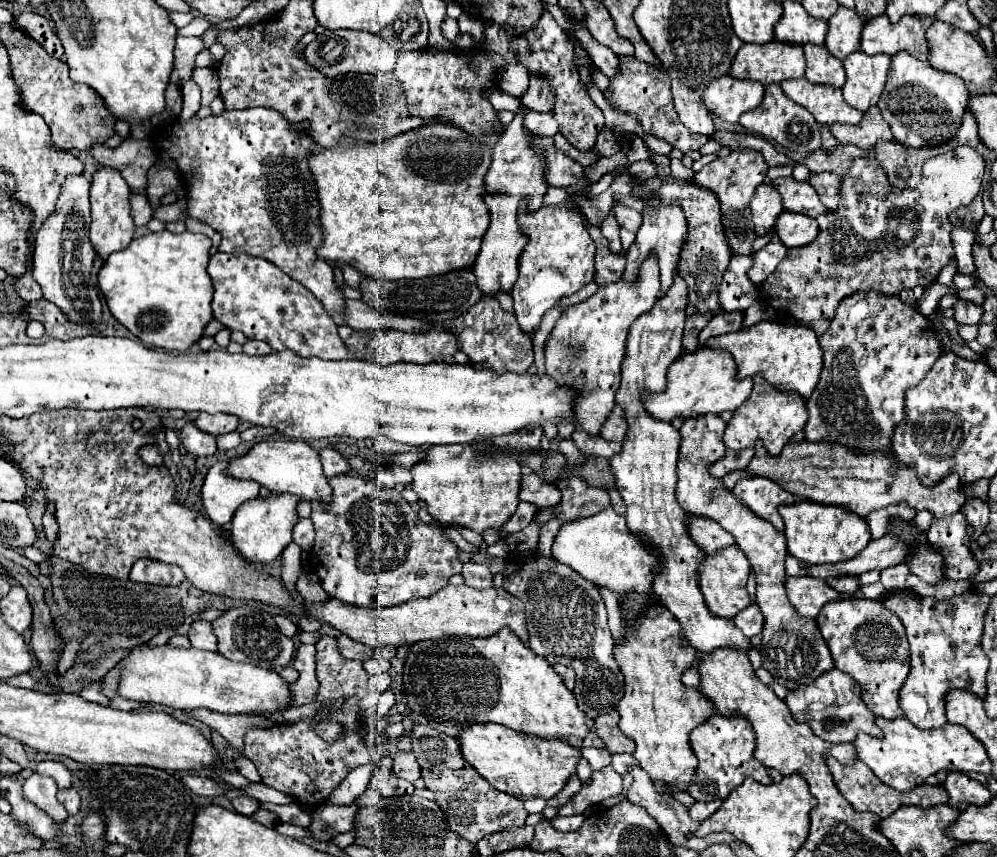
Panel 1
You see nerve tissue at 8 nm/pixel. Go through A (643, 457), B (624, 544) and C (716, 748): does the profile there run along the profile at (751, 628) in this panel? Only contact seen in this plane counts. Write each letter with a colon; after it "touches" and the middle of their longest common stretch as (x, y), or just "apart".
A: touches (739, 629)
B: apart
C: apart

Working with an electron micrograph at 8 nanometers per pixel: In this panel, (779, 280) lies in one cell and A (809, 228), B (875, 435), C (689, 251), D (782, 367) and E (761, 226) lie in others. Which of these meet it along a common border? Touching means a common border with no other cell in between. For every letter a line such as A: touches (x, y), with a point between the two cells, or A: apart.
A: touches (809, 242)
B: touches (852, 294)
C: apart
D: touches (810, 328)
E: apart

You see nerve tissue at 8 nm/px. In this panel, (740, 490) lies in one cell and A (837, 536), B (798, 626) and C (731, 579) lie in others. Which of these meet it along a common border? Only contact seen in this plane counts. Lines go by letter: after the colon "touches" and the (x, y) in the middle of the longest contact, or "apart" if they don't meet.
A: touches (780, 514)
B: touches (754, 512)
C: apart

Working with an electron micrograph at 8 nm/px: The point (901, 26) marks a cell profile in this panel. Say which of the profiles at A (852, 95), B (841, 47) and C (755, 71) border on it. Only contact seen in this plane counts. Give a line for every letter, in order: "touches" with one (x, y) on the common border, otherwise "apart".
A: touches (875, 54)
B: touches (860, 35)
C: apart

